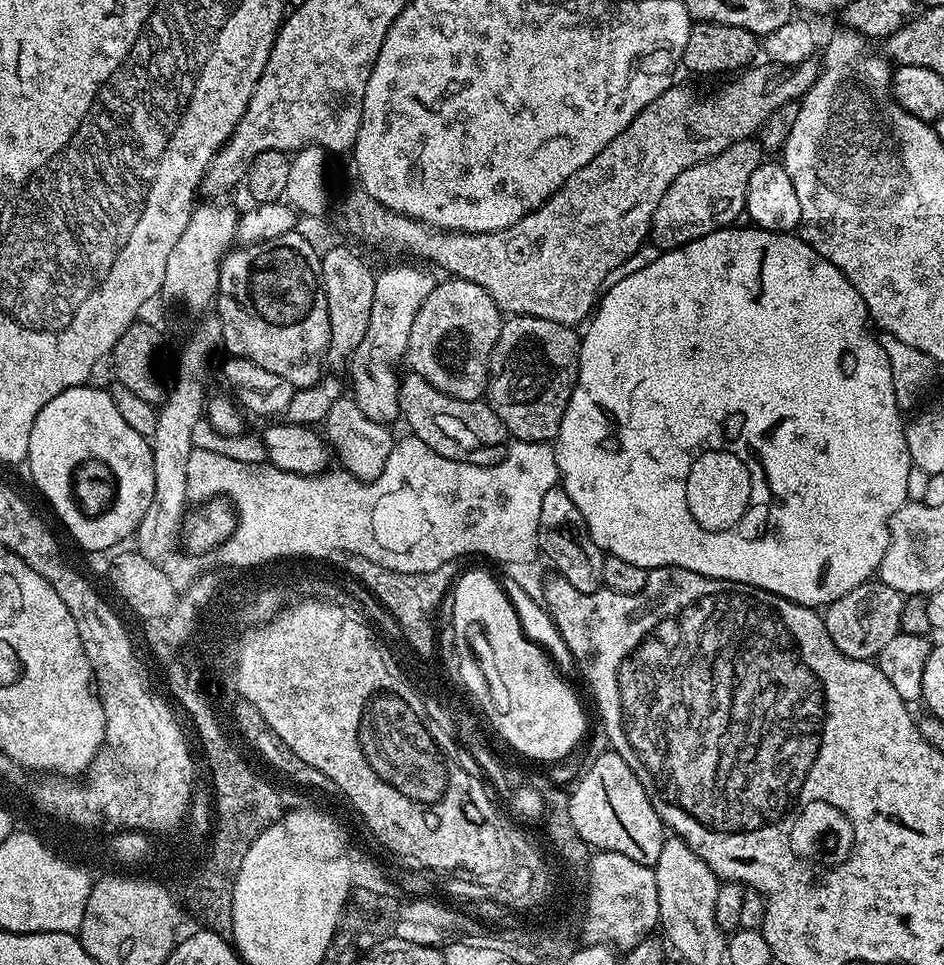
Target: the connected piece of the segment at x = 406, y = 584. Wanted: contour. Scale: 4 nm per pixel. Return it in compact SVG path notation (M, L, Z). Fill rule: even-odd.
M345 555L342 568L393 616L394 622L401 628L405 642L417 657L430 654L432 656L437 651L436 611L443 600L445 603L450 589L457 581L457 561L445 562L444 565L438 566L438 570L426 570L426 574L402 574L398 570L386 570L386 566L370 562L370 558Z

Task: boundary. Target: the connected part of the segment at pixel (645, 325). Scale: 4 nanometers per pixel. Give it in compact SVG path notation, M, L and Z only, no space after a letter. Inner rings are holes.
M755 226L740 227L719 228L718 231L706 234L681 248L669 248L661 251L654 258L654 262L641 268L631 269L624 275L622 282L610 286L599 297L598 303L583 329L585 332L582 332L578 382L574 386L574 394L566 406L562 426L554 441L556 461L566 494L570 494L574 506L578 506L578 510L588 527L590 538L594 538L596 545L605 554L617 556L625 562L634 562L634 566L642 566L649 570L681 568L682 570L694 570L694 574L702 574L710 578L742 582L755 588L770 590L795 604L819 609L821 606L832 604L838 598L842 598L842 594L854 590L854 586L862 586L879 573L880 563L886 554L886 546L890 542L888 520L908 500L906 478L909 476L913 462L910 458L910 450L906 446L906 434L904 433L906 424L903 419L900 421L902 409L896 401L894 378L890 374L890 358L886 358L883 343L872 337L873 329L870 327L866 302L862 302L862 294L858 294L858 290L854 290L854 286L844 277L842 270L838 270L838 266L826 262L826 258L822 258L822 254L815 252L806 241L800 239L799 235L771 232Z

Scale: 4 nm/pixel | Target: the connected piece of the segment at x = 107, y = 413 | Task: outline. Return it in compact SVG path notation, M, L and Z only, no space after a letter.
M81 386L71 388L62 394L58 394L58 398L50 398L50 402L46 402L46 406L42 406L42 410L38 414L34 422L34 430L30 430L30 444L32 445L32 473L36 475L36 480L40 480L40 488L44 492L48 492L48 497L52 500L52 504L56 504L59 516L64 516L64 520L72 528L72 533L76 538L85 540L88 548L104 548L105 542L112 542L116 546L122 545L124 539L131 537L138 525L142 522L143 515L150 507L151 498L154 495L154 454L152 453L152 445L149 437L138 434L138 430L126 423L122 414L118 414L118 406L114 402L111 391L103 392L100 388L92 388L93 386Z

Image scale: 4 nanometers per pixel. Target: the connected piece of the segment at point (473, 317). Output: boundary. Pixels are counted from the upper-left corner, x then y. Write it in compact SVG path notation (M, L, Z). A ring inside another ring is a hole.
M455 278L441 279L414 314L406 364L434 390L442 390L450 398L478 400L487 393L492 351L500 333L502 313L496 300L474 282Z

